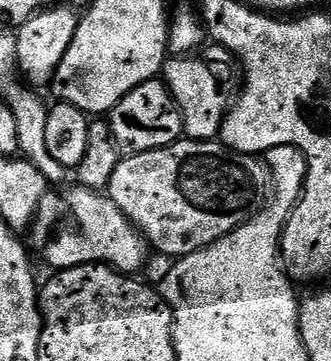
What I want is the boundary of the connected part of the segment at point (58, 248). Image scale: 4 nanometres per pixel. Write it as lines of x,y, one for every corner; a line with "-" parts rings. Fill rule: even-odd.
79,184
73,187
73,190
63,191
64,202
56,206
57,212
60,213
60,227
53,238
48,238
48,230
40,220
33,221
30,227
32,242
44,253
45,260
52,265
51,269
69,270
75,266
103,264
125,276
140,272
136,270
143,268
144,250
146,251
146,243
141,238
140,231
132,225
130,219
107,193
88,190

